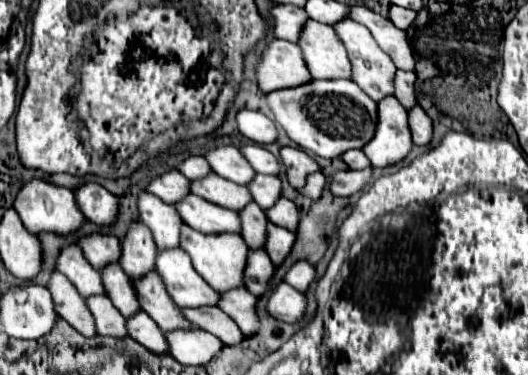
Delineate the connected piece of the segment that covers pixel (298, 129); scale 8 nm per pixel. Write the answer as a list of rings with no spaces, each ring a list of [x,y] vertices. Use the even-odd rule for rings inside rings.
[[[314,78],[304,86],[268,92],[266,100],[288,138],[312,156],[338,158],[350,148],[362,148],[374,136],[376,102],[370,100],[352,80]]]

